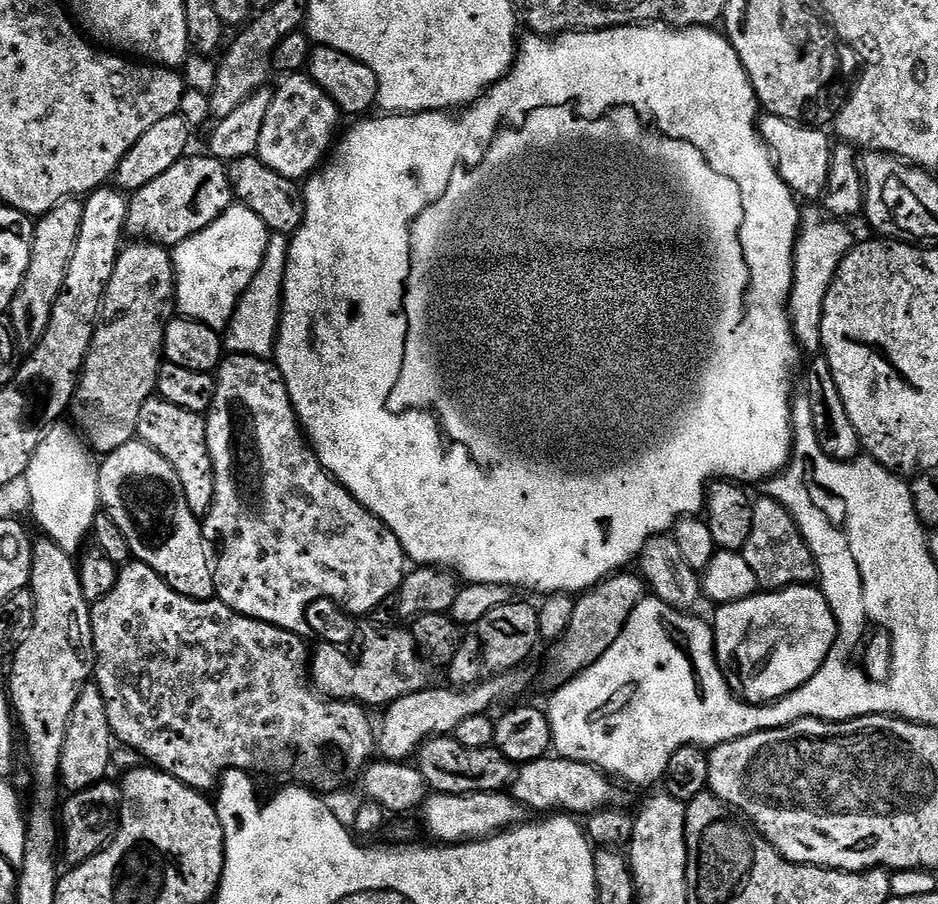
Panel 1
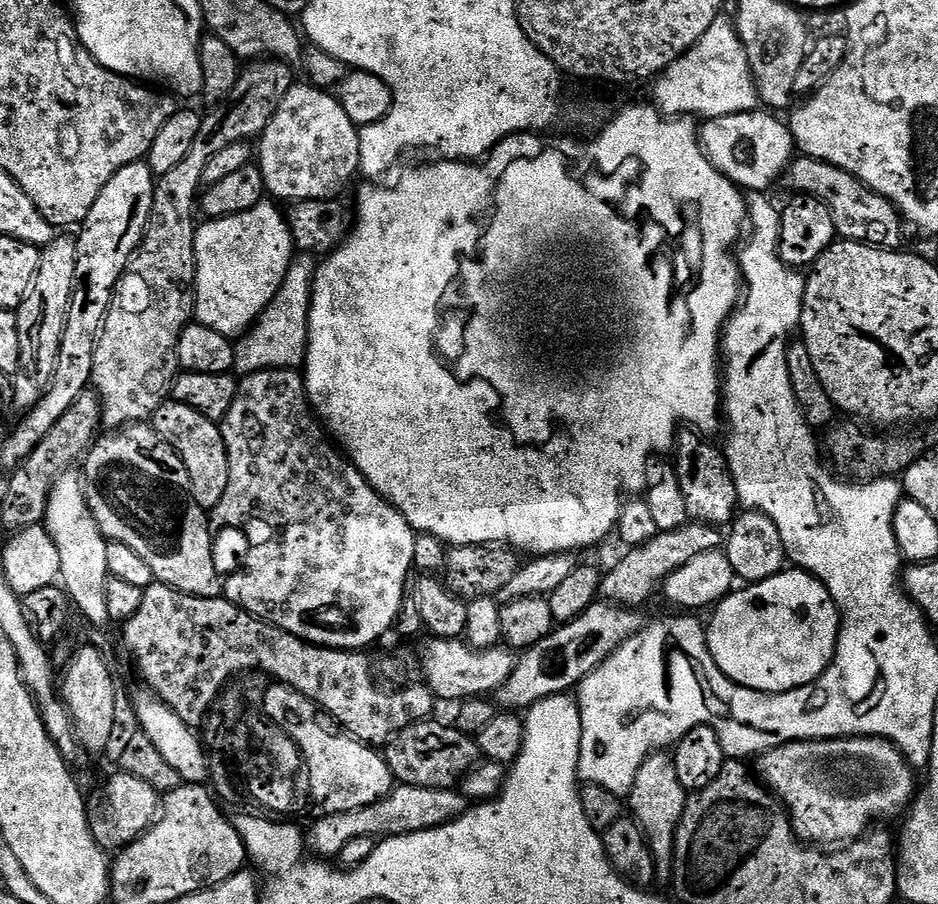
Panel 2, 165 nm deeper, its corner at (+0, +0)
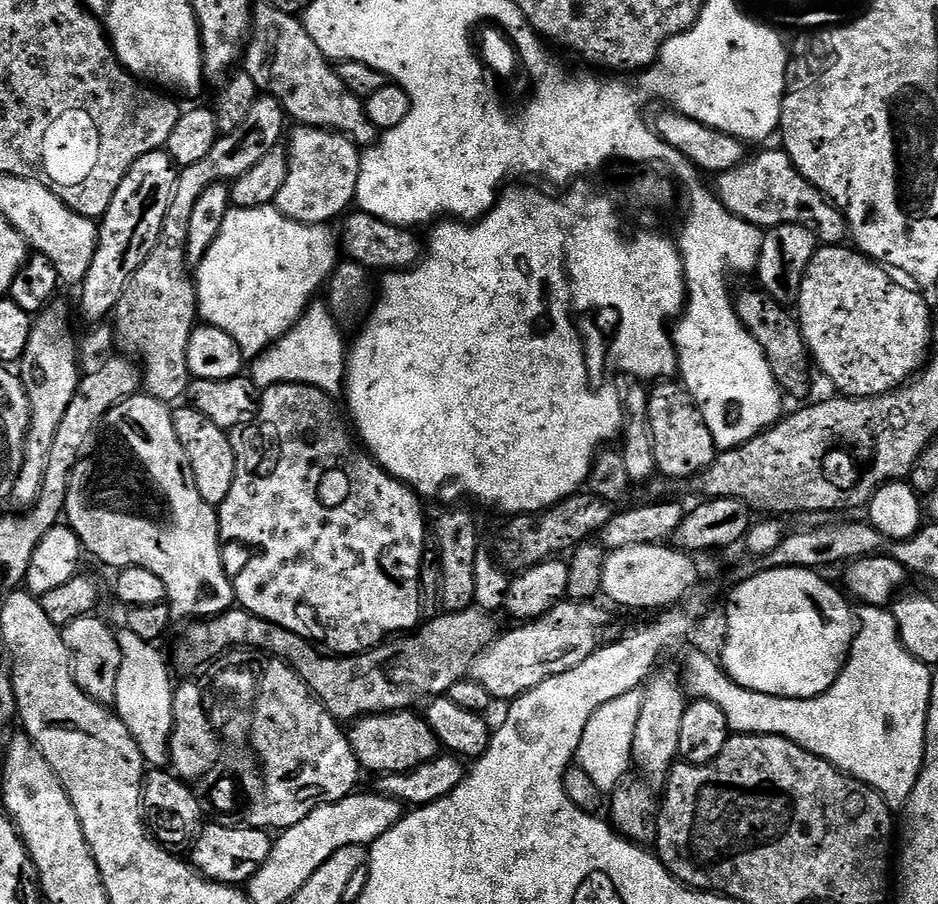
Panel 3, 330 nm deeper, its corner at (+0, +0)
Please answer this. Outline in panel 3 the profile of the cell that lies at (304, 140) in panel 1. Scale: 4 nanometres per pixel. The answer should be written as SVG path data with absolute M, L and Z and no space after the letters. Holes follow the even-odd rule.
M296 126L287 137L288 173L286 182L282 182L282 190L278 190L274 207L286 218L296 220L300 224L327 225L327 220L343 217L353 207L358 190L358 170L360 169L361 149L353 144L343 132L331 132L329 128L308 128Z

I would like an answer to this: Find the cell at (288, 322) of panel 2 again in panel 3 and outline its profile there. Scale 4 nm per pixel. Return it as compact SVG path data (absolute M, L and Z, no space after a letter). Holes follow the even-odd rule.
M309 303L300 321L250 364L250 379L263 390L279 384L309 384L336 398L346 388L346 340L327 303Z

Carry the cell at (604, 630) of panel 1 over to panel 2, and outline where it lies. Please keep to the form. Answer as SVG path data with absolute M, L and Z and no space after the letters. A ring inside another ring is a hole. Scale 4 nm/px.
M687 522L670 532L657 531L653 540L641 544L639 548L628 548L625 556L609 572L605 571L601 575L600 596L607 603L618 604L622 608L640 608L655 592L657 595L664 579L674 574L674 570L698 558L698 554L710 554L717 551L721 544L721 529L711 524Z

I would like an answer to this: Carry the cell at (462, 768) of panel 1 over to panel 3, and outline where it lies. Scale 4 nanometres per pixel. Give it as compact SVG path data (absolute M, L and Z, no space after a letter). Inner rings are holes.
M412 710L377 712L375 716L362 716L347 729L348 741L358 758L361 769L375 774L409 772L441 755L439 738L430 730L423 715Z

